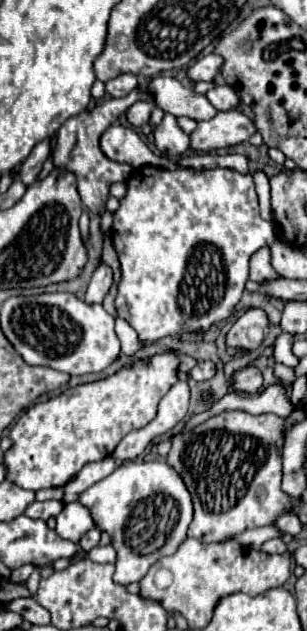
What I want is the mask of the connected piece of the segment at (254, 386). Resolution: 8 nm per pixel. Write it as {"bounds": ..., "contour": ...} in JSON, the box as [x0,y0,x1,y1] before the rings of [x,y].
{"bounds":[235,367,263,393],"contour":[[[249,367],[241,373],[235,375],[235,385],[241,391],[249,391],[249,393],[259,393],[263,387],[263,377],[261,371],[257,367]]]}

